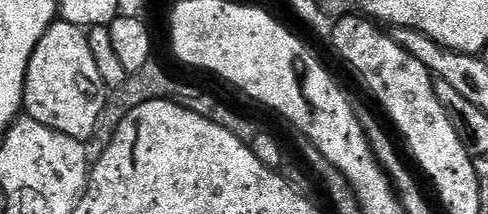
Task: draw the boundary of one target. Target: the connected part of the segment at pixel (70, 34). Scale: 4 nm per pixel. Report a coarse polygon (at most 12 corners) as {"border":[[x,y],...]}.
{"border":[[58,19],[39,38],[24,111],[87,142],[107,89],[88,31]]}

